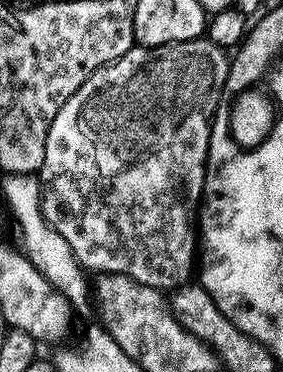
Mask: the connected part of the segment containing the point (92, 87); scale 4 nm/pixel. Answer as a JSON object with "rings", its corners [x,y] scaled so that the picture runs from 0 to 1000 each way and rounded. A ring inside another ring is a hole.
{"rings":[[[739,99],[682,102],[576,124],[463,124],[459,137],[378,177],[360,177],[198,301],[198,323],[170,344],[170,376],[155,398],[155,441],[141,460],[141,540],[148,575],[187,618],[226,634],[254,667],[261,696],[307,728],[350,726],[350,739],[438,737],[473,755],[534,769],[541,780],[611,782],[661,755],[657,734],[693,715],[693,567],[721,532],[728,495],[724,433],[742,403],[742,339],[792,247],[816,159],[802,137],[746,113]]]}

